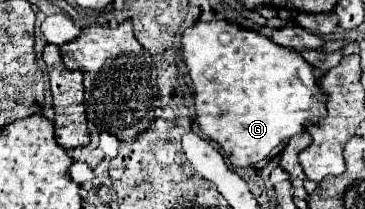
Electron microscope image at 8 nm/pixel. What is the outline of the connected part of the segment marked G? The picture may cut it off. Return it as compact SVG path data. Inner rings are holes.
M224 20L196 22L182 36L182 58L194 82L196 120L200 130L220 144L232 166L254 166L278 144L304 134L308 126L326 118L326 94L318 84L314 66L310 66L296 50L272 42L262 32L238 28Z

